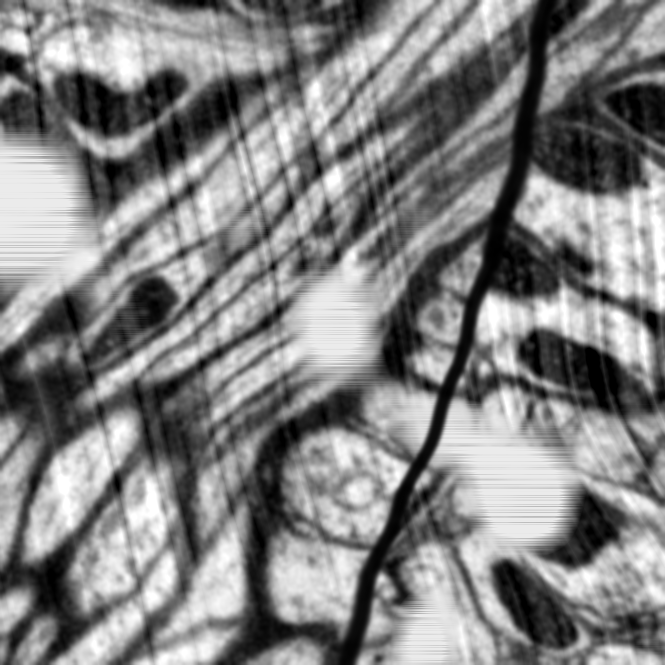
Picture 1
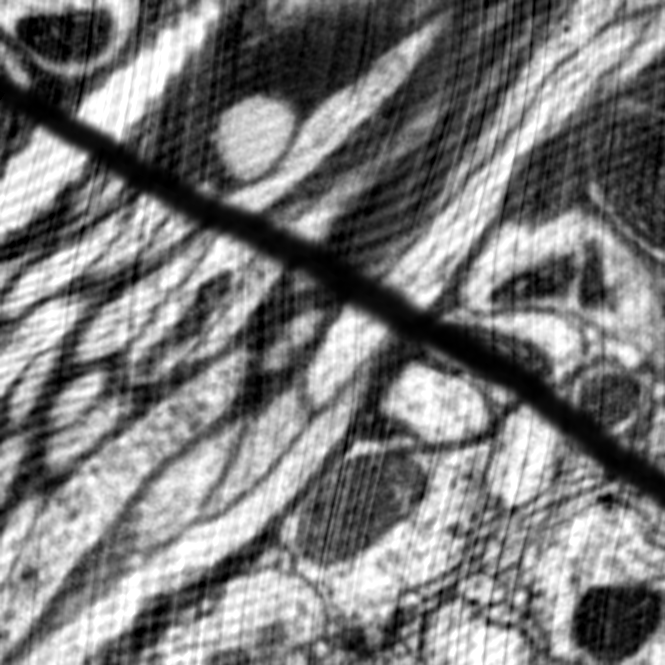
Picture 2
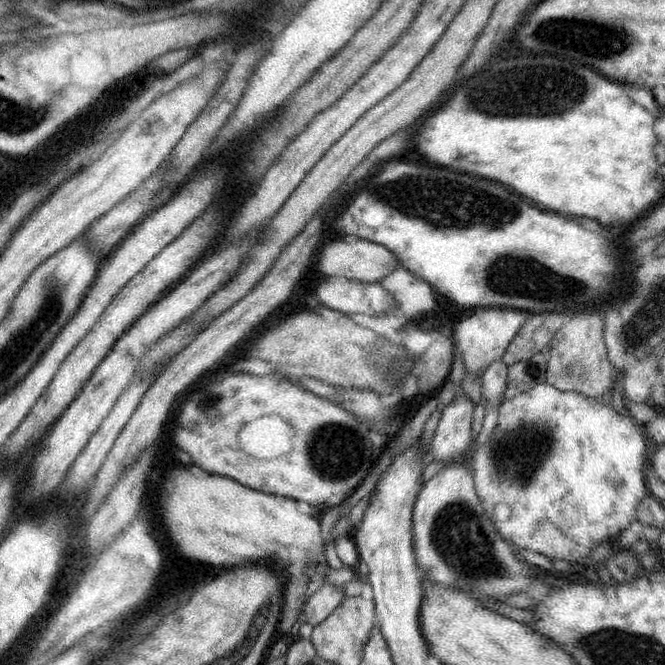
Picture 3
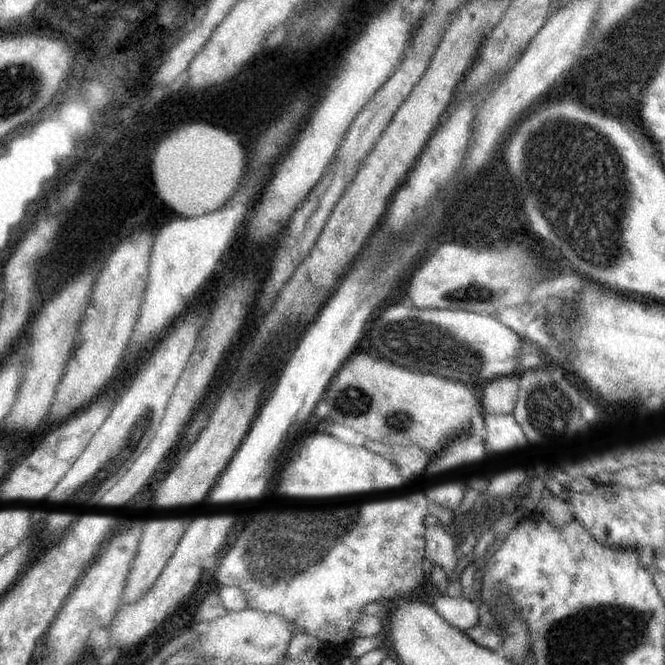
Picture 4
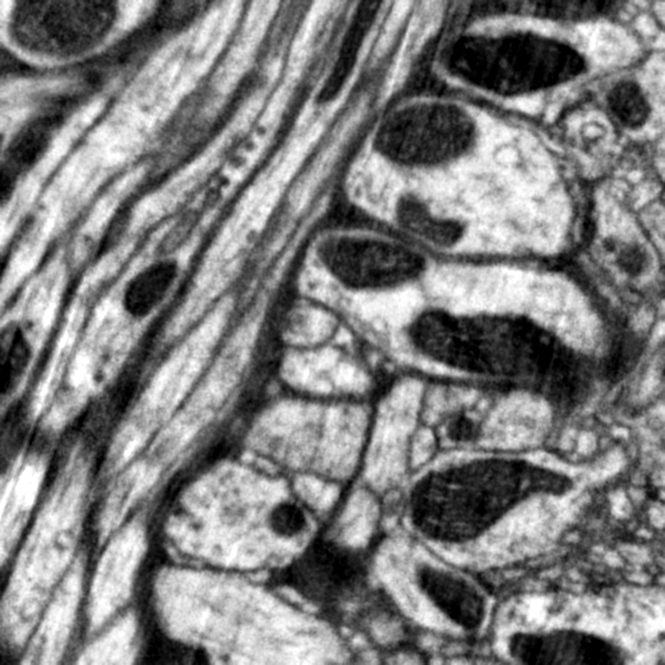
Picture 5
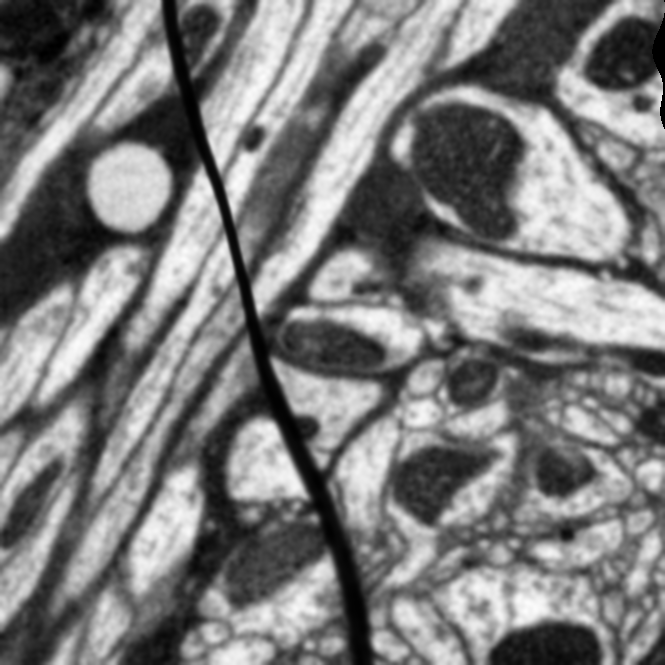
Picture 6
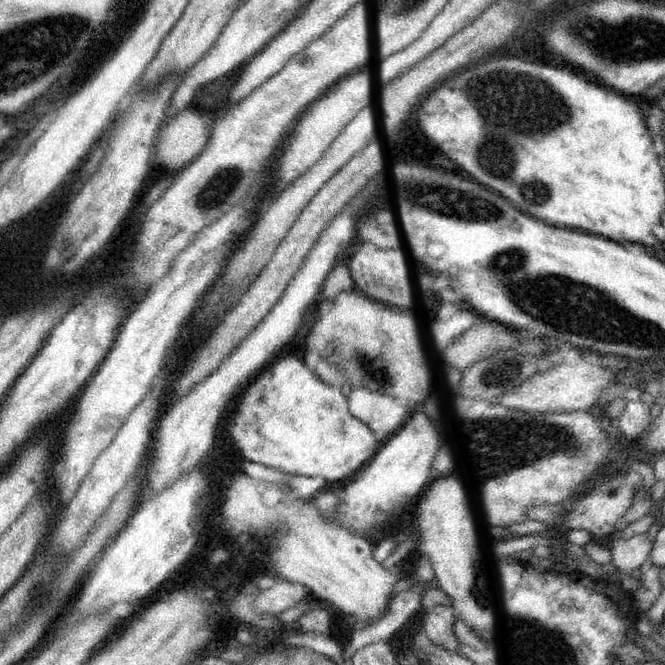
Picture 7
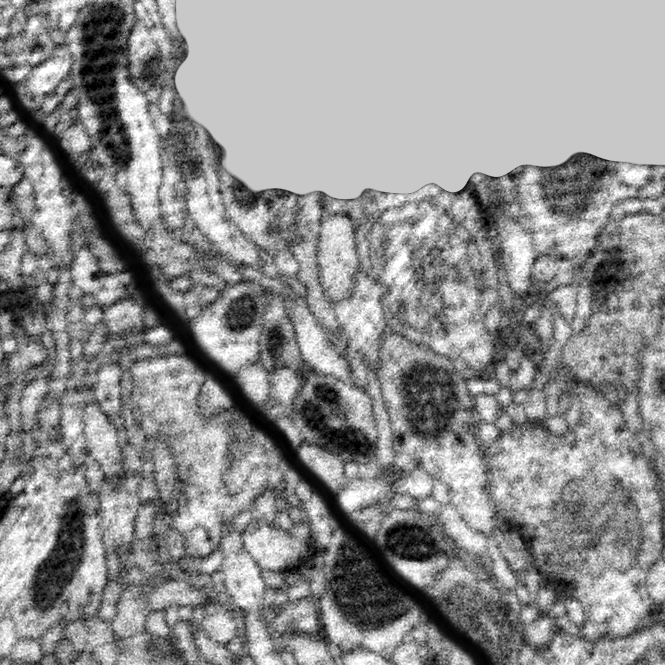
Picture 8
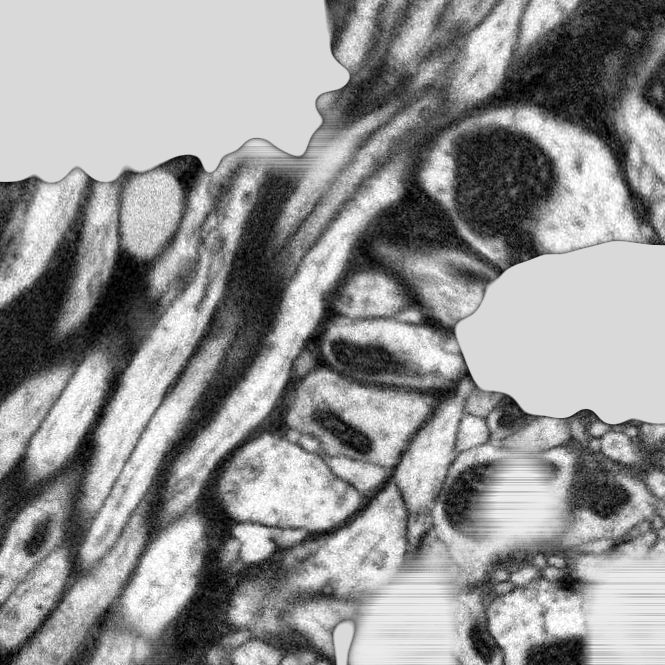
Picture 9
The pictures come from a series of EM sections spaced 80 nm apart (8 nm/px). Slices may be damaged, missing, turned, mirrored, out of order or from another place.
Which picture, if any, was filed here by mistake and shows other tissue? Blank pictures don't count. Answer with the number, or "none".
8

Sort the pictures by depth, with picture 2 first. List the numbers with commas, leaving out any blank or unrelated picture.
2, 4, 6, 9, 7, 5, 1, 3

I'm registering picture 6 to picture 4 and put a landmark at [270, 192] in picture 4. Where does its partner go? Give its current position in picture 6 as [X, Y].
[198, 203]

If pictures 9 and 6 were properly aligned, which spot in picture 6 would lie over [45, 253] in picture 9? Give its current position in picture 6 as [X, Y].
[12, 223]

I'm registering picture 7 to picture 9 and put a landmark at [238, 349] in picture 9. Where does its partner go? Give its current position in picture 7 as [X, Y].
[282, 259]

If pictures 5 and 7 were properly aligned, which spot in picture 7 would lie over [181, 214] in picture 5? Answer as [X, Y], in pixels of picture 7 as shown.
[244, 117]

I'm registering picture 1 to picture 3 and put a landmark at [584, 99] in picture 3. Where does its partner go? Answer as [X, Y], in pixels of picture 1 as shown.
[629, 176]

